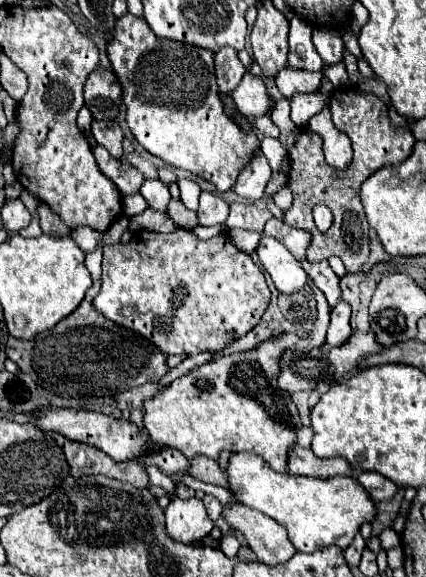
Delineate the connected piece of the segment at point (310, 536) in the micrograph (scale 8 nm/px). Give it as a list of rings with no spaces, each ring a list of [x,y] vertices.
[[[256,453],[230,455],[226,479],[228,489],[240,503],[258,511],[276,511],[268,517],[278,521],[288,531],[292,545],[302,553],[312,553],[332,543],[340,549],[346,549],[352,543],[354,535],[360,531],[360,525],[364,521],[372,521],[376,515],[374,501],[354,477],[336,475],[320,479],[276,473]]]

